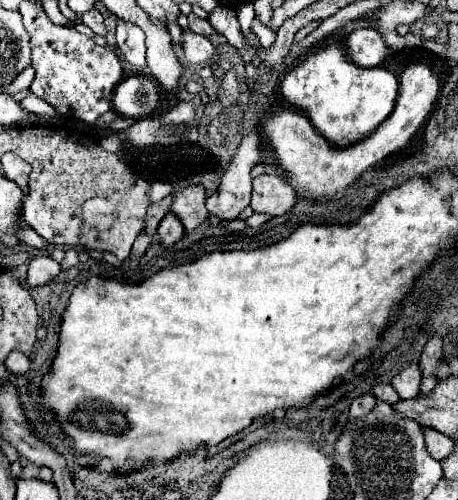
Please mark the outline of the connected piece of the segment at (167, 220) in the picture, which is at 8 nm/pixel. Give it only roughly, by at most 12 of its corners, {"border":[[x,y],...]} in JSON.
{"border":[[173,212],[157,228],[161,244],[175,244],[185,234]]}

